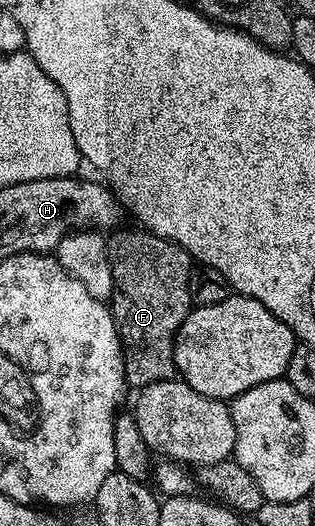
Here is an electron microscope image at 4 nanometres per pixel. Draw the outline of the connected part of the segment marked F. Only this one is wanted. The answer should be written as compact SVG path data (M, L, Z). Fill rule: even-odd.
M144 229L121 230L114 230L107 239L113 278L111 310L113 319L117 322L117 332L121 334L121 351L125 354L125 382L130 388L140 389L155 381L174 378L177 366L173 350L177 331L194 306L189 292L189 274L195 263L181 246L172 243L170 239Z

